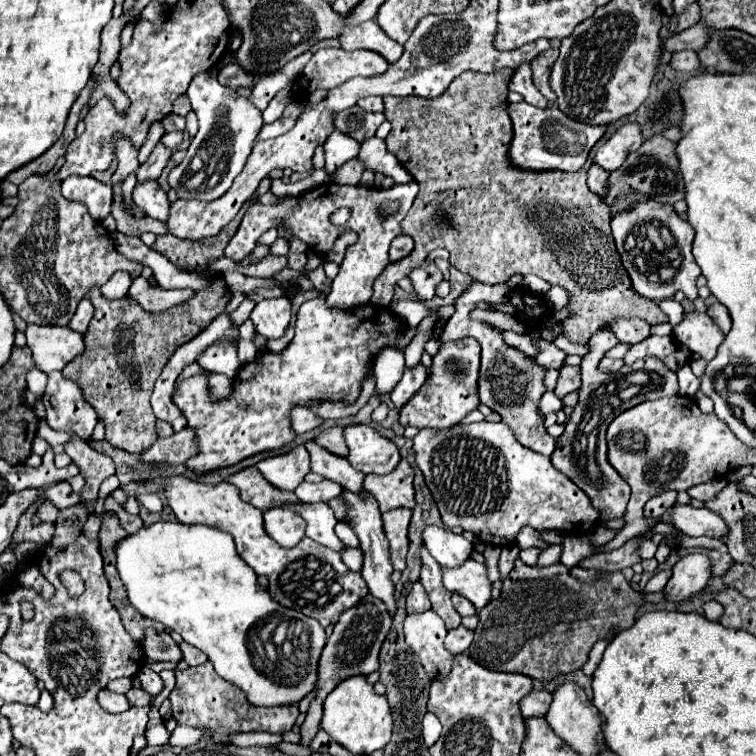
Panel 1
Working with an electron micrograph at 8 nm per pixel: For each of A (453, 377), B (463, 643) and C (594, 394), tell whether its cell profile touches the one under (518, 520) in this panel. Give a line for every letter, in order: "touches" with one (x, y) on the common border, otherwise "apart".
A: touches (440, 429)
B: apart
C: touches (577, 486)

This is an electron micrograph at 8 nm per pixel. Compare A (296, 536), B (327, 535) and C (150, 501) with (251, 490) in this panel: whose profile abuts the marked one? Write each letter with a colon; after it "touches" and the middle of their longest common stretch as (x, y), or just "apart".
A: touches (271, 507)
B: touches (289, 502)
C: apart

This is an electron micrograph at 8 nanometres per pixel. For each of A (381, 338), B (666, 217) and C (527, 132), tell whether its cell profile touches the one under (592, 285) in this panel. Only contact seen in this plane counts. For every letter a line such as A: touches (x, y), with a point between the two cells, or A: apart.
A: touches (378, 304)
B: touches (623, 265)
C: touches (520, 166)

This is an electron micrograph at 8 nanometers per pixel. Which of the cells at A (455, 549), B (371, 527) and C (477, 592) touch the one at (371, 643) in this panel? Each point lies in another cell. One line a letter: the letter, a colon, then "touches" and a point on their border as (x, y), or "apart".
A: apart
B: touches (381, 601)
C: apart

